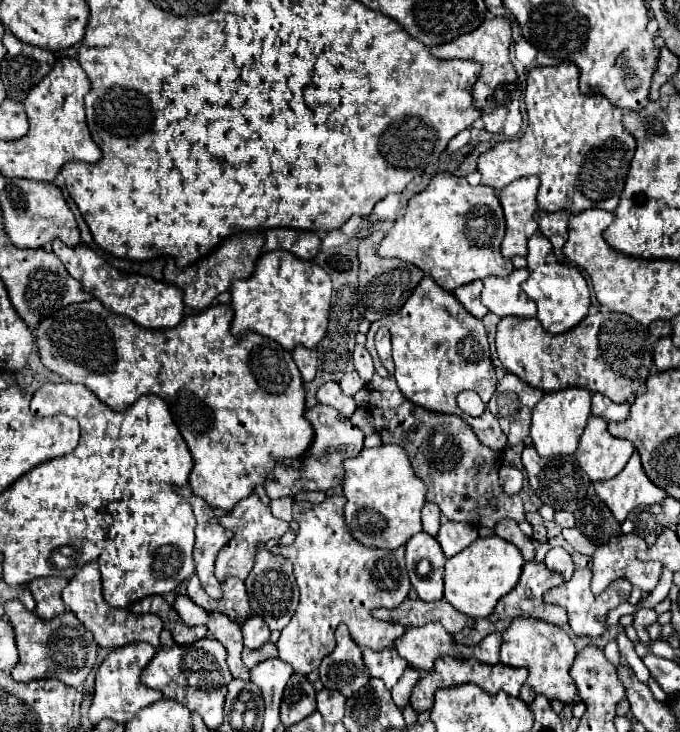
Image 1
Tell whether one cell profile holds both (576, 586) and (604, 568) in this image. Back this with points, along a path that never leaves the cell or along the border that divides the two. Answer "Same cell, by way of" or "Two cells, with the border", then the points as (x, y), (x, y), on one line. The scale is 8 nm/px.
Two cells, with the border (591, 569), (592, 580), (590, 590), (593, 591), (594, 595), (601, 595), (613, 581), (620, 578), (629, 580), (632, 586)

